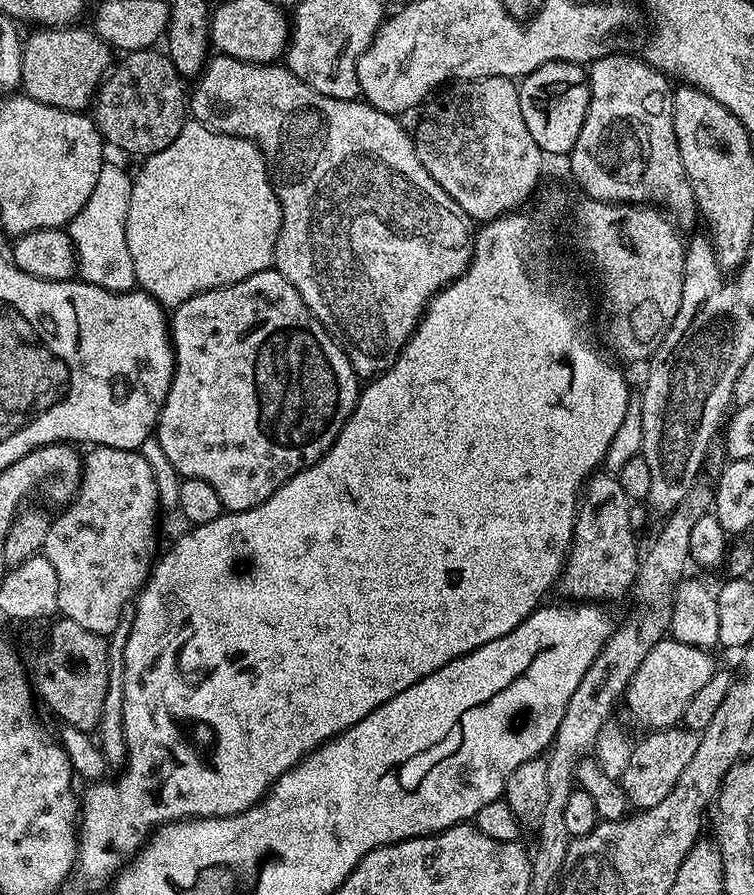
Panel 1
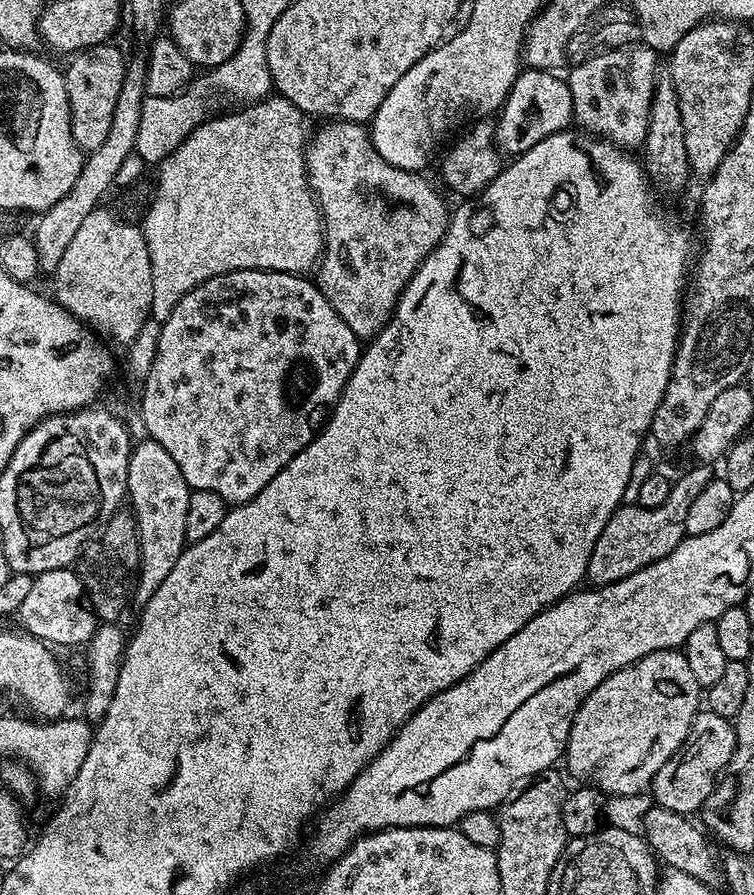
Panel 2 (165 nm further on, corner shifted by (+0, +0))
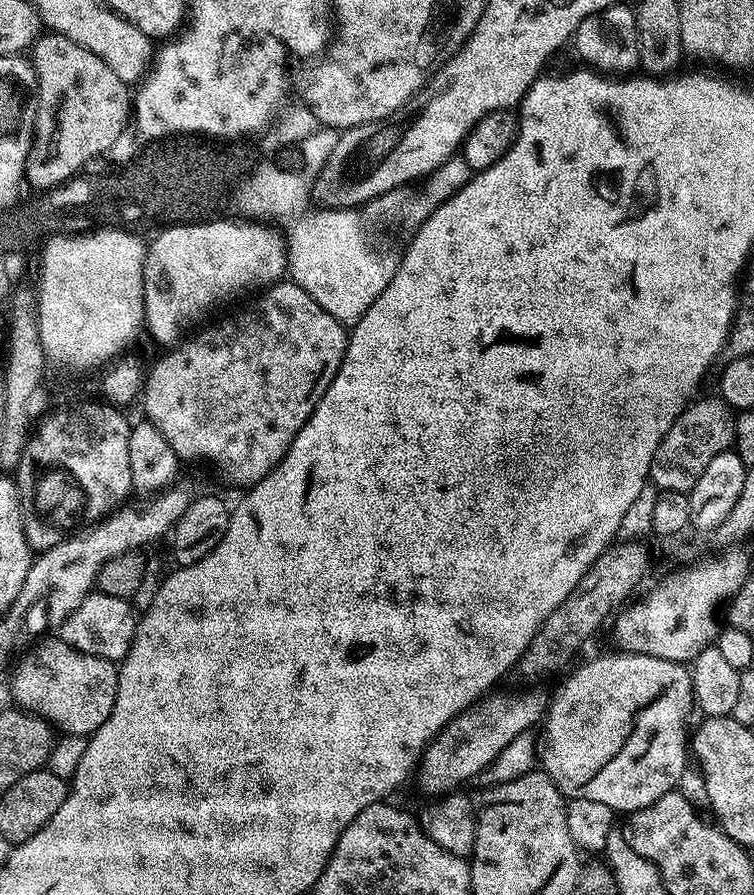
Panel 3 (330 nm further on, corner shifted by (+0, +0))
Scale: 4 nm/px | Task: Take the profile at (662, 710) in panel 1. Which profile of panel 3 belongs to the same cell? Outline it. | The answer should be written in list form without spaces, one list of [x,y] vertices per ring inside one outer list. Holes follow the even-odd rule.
[[[617,651],[616,656],[600,656],[589,664],[581,666],[577,672],[572,672],[564,680],[564,685],[556,692],[556,697],[551,697],[546,708],[546,719],[543,721],[544,740],[542,736],[542,760],[544,756],[543,771],[556,784],[556,789],[568,800],[574,798],[590,798],[593,802],[602,802],[610,806],[617,814],[631,814],[639,808],[650,806],[658,802],[667,792],[673,791],[679,785],[680,775],[684,772],[686,761],[684,752],[690,748],[690,724],[688,728],[688,715],[694,712],[694,701],[692,699],[692,673],[683,663],[666,658],[654,658],[643,656],[637,652]]]

